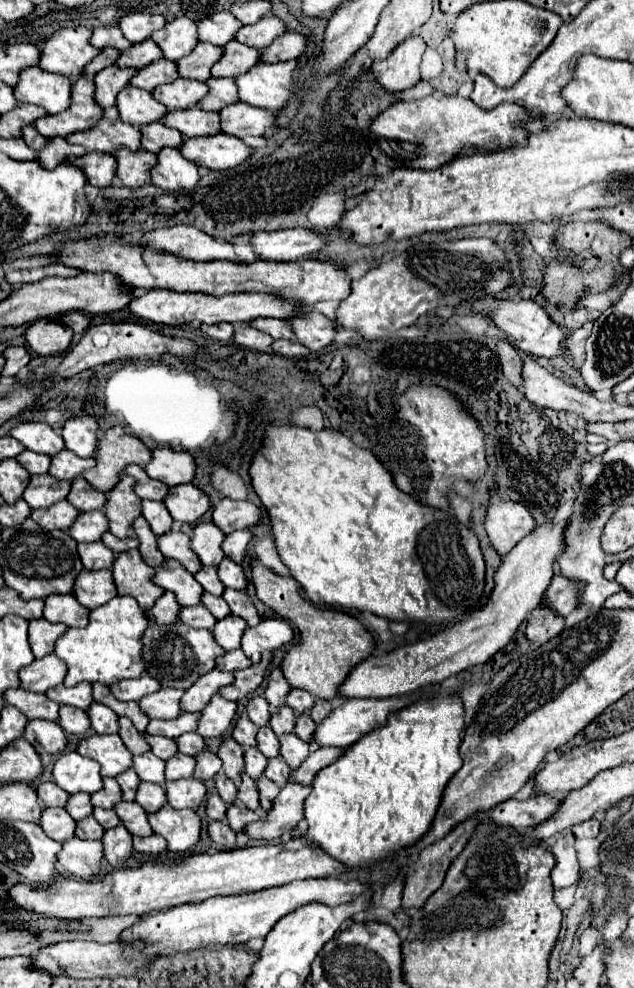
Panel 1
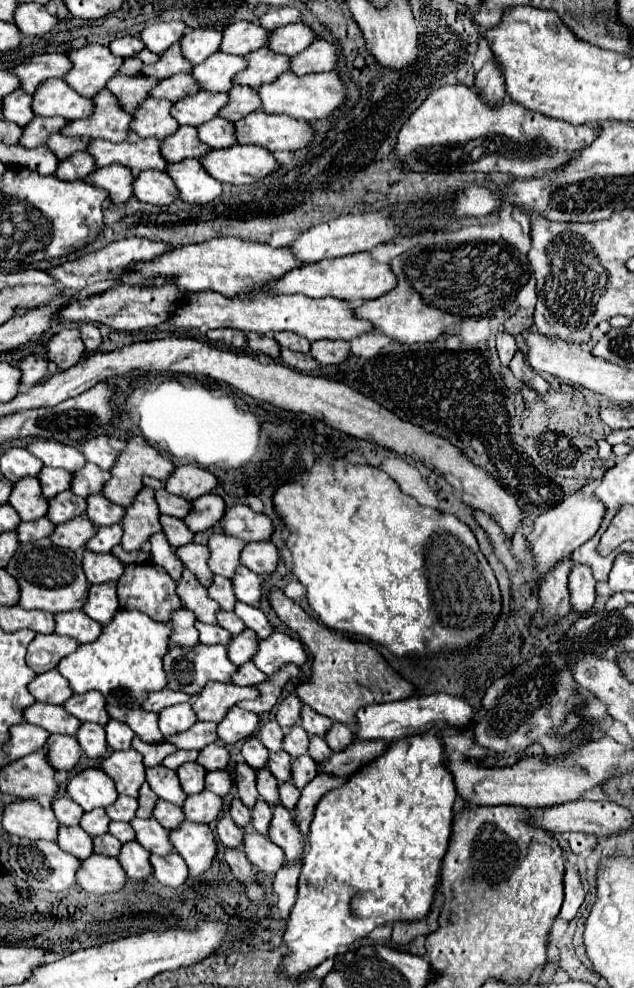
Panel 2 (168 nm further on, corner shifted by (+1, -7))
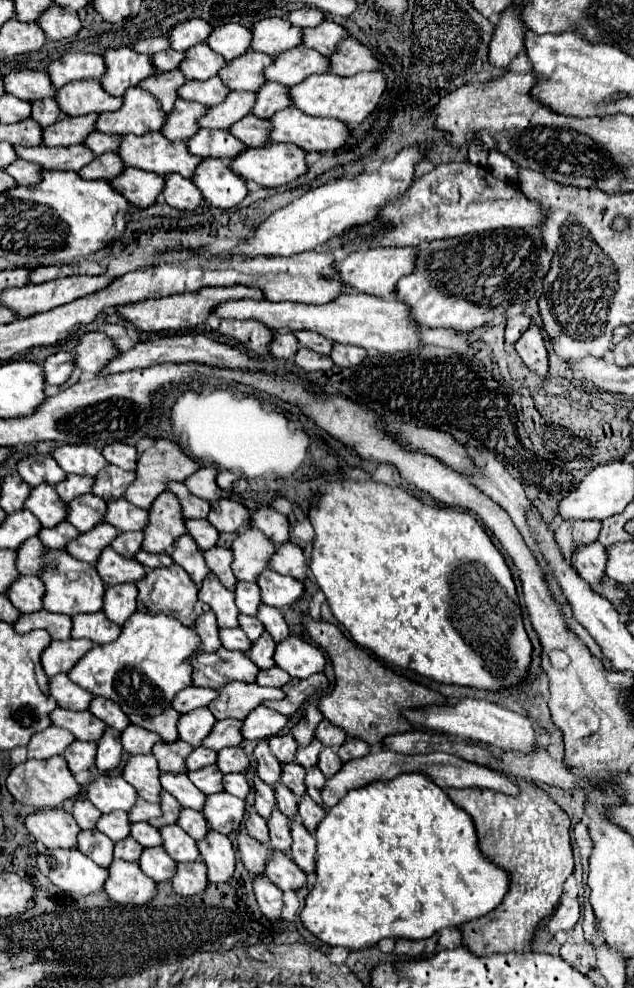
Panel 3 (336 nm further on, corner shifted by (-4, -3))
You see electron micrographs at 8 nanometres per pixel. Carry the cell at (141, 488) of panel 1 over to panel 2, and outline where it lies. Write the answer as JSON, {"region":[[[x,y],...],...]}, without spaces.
{"region":[[[143,478],[143,484],[155,490],[155,502],[157,502],[161,514],[169,514],[169,516],[175,516],[175,518],[185,518],[185,512],[189,512],[191,502],[187,502],[187,500],[181,498],[181,496],[169,494],[169,492],[165,490],[165,484],[163,484],[161,480]]]}

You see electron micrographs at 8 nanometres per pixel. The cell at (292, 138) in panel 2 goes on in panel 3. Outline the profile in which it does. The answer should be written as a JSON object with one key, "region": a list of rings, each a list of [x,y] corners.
{"region":[[[290,106],[272,118],[272,142],[292,142],[306,152],[336,152],[346,146],[350,128],[334,118],[316,118]]]}

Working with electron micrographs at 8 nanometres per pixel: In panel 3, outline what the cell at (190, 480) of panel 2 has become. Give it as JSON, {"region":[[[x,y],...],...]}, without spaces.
{"region":[[[214,466],[200,468],[184,484],[188,486],[188,490],[194,496],[198,496],[202,500],[208,500],[208,502],[214,502],[214,500],[220,500],[220,498],[226,496],[226,492],[220,490],[218,484],[216,484],[216,474],[218,474],[218,470]]]}

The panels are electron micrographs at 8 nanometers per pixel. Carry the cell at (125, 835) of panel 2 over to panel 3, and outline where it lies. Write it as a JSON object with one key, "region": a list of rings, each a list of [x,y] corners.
{"region":[[[138,822],[132,824],[132,834],[130,834],[136,842],[140,842],[144,848],[154,848],[154,846],[162,846],[162,836],[156,828],[152,828],[148,822]]]}

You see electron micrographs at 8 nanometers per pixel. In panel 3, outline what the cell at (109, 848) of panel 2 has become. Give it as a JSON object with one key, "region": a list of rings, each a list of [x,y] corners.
{"region":[[[126,838],[126,840],[122,840],[122,842],[116,842],[114,856],[116,856],[116,858],[122,858],[122,860],[126,860],[126,862],[138,862],[142,850],[144,850],[144,848],[142,848],[134,838]]]}

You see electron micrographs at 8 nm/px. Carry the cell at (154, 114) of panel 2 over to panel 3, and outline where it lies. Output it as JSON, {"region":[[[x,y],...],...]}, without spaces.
{"region":[[[178,100],[178,106],[174,106],[174,110],[168,114],[162,134],[172,142],[174,140],[188,140],[190,136],[194,136],[200,130],[198,120],[206,114],[206,110],[208,110],[206,104]]]}

